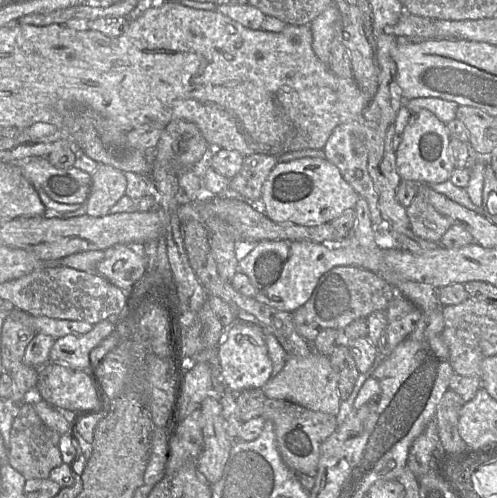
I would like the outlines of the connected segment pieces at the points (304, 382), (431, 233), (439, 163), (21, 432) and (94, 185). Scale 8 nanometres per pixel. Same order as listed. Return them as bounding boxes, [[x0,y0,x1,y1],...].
[[263,350,341,416],[406,192,453,242],[396,109,455,184],[9,403,63,479],[85,164,126,215]]

